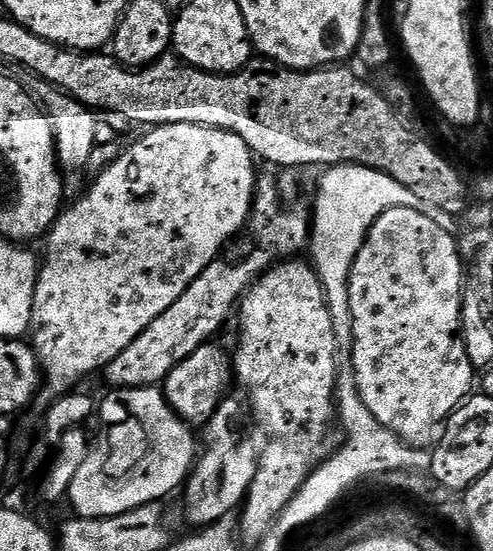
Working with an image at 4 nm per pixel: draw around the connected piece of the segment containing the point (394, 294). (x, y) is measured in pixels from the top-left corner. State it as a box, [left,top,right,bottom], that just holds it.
[349,207,475,449]

